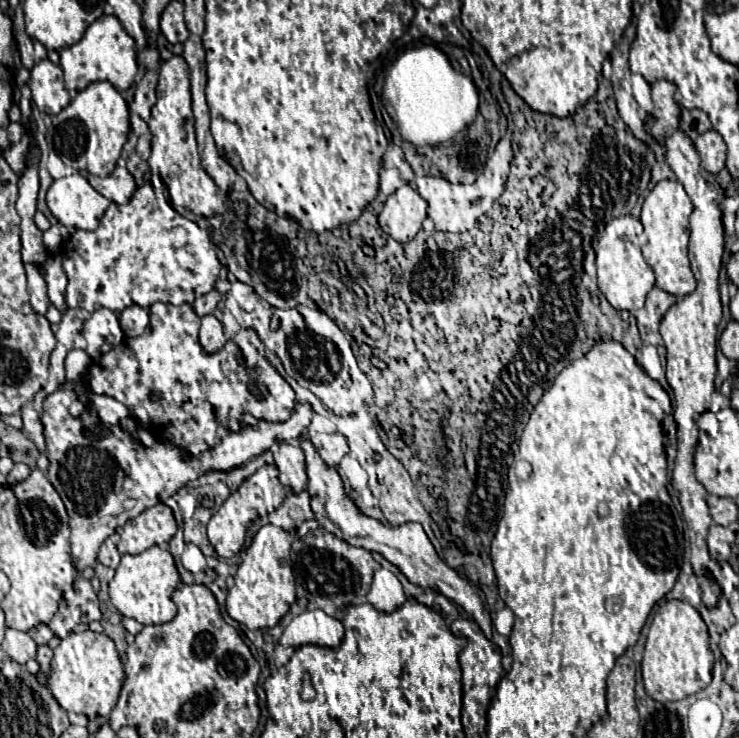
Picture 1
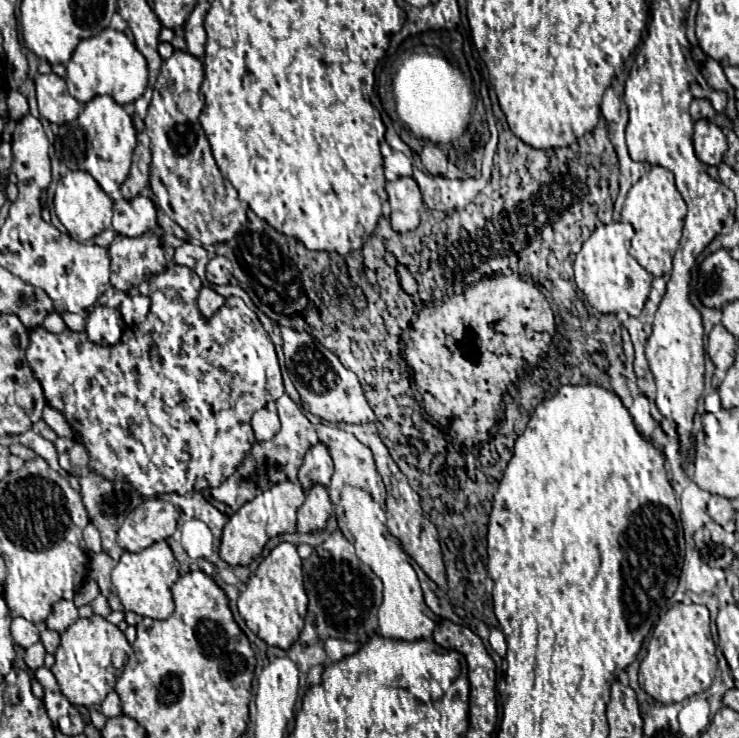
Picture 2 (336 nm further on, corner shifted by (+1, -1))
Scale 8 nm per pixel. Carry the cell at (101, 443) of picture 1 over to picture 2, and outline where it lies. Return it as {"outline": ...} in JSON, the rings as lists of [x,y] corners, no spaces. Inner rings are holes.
{"outline":[[[62,599],[60,603],[56,603],[52,607],[52,613],[46,619],[46,625],[58,633],[62,633],[64,629],[68,629],[74,621],[78,619],[78,609],[74,605],[74,601]]]}

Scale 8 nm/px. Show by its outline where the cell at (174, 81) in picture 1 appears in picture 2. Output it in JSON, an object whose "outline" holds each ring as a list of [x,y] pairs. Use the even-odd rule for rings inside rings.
{"outline":[[[174,51],[160,67],[144,123],[150,135],[152,167],[168,189],[174,221],[190,239],[200,241],[200,245],[214,245],[218,239],[230,241],[242,229],[248,205],[240,201],[236,189],[222,179],[210,143],[198,121],[204,107],[204,95],[200,91],[202,81],[204,69],[200,59],[186,51]]]}

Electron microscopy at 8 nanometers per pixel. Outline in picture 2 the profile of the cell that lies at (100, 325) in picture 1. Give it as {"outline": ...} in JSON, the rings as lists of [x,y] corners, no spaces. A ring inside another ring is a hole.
{"outline":[[[96,305],[86,319],[86,335],[98,345],[116,345],[120,341],[124,321],[118,309]]]}

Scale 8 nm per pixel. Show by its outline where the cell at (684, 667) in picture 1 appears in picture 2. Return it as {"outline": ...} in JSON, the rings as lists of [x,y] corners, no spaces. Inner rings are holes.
{"outline":[[[674,603],[656,623],[648,653],[640,663],[640,687],[660,703],[684,701],[696,693],[706,691],[718,671],[716,647],[710,633],[710,613],[704,605]]]}

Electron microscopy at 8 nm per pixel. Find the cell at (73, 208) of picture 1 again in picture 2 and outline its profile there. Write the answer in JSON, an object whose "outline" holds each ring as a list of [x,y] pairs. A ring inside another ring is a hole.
{"outline":[[[70,171],[64,175],[58,185],[56,185],[56,195],[54,195],[54,211],[66,231],[80,241],[92,239],[104,229],[110,229],[112,221],[112,199],[100,189],[100,185],[88,175],[86,171]]]}

